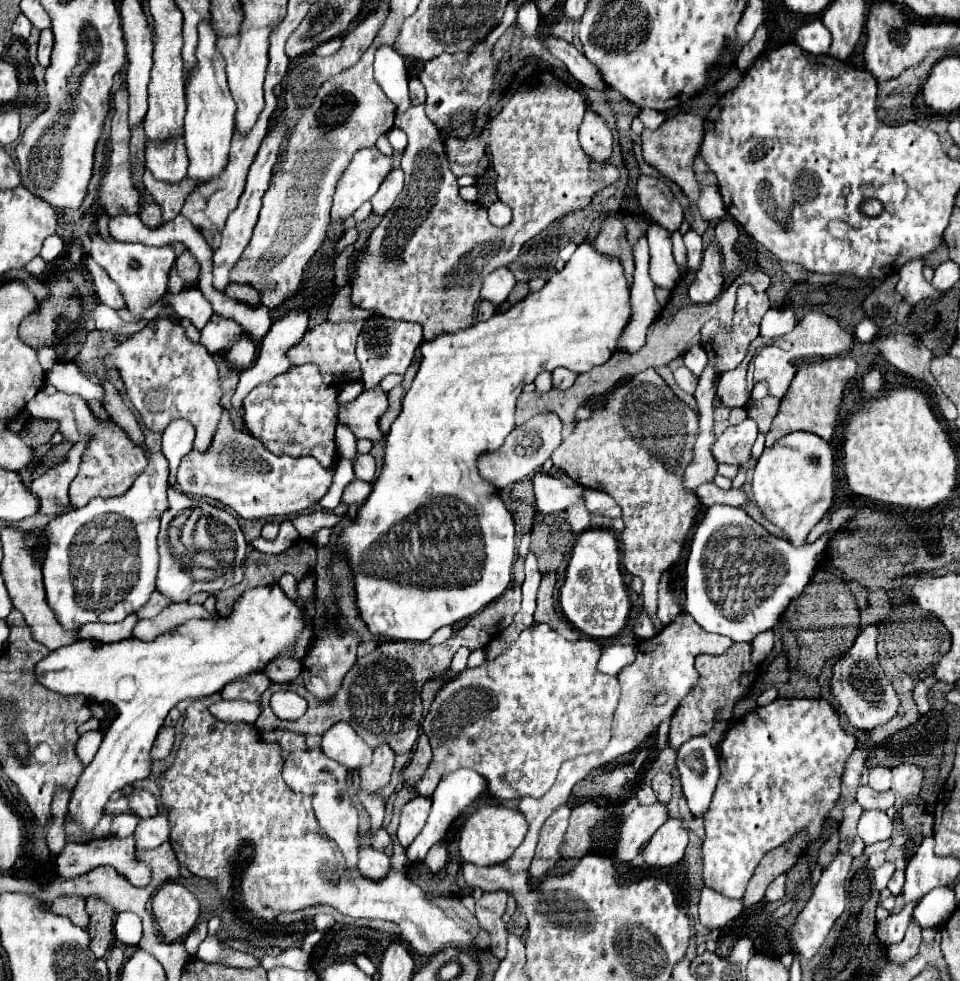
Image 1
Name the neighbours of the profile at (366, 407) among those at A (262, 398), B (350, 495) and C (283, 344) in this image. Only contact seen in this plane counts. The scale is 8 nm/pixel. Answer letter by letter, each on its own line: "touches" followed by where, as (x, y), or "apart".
A: touches (336, 414)
B: apart
C: apart

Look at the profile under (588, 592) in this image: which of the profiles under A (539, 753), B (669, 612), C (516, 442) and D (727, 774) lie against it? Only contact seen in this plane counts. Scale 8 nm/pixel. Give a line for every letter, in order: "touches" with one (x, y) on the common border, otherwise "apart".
A: touches (588, 636)
B: apart
C: apart
D: apart

